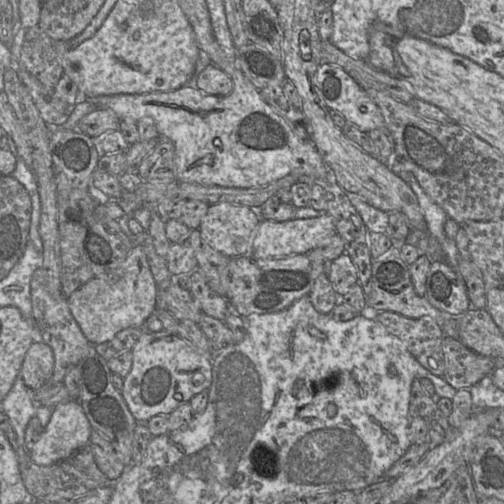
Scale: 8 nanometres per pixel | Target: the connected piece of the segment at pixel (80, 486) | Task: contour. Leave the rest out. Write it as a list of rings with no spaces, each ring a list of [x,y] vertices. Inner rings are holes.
[[[90,445],[78,449],[68,458],[52,465],[38,465],[33,461],[27,461],[19,466],[23,483],[32,499],[36,501],[66,501],[114,483],[98,467]]]

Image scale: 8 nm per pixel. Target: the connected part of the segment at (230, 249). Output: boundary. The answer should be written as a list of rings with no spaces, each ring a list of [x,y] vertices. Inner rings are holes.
[[[223,202],[209,206],[198,229],[212,248],[236,257],[251,253],[252,236],[261,220],[256,209]]]

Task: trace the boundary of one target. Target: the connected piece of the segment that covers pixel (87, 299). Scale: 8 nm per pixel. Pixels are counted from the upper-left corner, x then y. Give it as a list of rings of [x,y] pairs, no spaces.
[[[134,246],[117,267],[93,278],[68,298],[69,309],[92,345],[112,340],[120,331],[140,326],[157,309],[159,287],[141,246]]]

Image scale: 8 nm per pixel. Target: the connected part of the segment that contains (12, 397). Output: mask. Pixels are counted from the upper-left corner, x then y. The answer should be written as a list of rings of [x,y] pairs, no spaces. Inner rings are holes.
[[[18,376],[11,390],[1,402],[1,410],[9,418],[20,446],[23,446],[25,442],[25,429],[30,419],[36,416],[37,406],[35,391],[27,387],[24,380]]]

